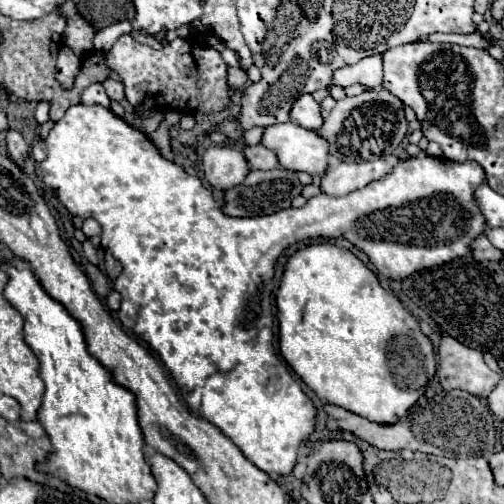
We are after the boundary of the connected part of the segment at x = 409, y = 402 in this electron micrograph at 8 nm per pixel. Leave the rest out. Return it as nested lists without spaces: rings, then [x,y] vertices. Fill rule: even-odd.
[[[315,243],[299,249],[283,271],[277,311],[279,351],[291,369],[321,401],[359,413],[369,421],[393,425],[405,417],[435,375],[433,345],[421,333],[417,319],[391,291],[385,291],[375,273],[347,249],[331,243]]]

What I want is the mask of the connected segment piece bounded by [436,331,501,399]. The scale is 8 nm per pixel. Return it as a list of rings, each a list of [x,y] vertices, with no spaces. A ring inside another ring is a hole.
[[[441,331],[439,343],[439,367],[436,375],[445,391],[463,389],[479,399],[487,397],[501,375],[489,369],[483,361],[483,353],[479,349],[471,349],[461,345],[449,333]]]

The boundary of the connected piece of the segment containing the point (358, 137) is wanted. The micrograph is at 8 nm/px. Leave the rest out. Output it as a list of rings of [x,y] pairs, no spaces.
[[[373,89],[357,97],[345,97],[337,101],[331,113],[325,115],[319,135],[327,137],[329,153],[345,163],[369,161],[381,155],[393,155],[401,145],[407,131],[407,119],[403,115],[403,103],[387,89]]]

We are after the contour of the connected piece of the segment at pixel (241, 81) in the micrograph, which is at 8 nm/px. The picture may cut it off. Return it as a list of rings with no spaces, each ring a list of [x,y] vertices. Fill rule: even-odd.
[[[231,67],[229,69],[229,87],[231,89],[239,89],[247,83],[247,73],[241,71],[239,67]]]

